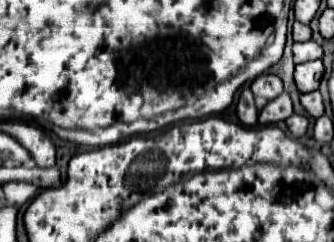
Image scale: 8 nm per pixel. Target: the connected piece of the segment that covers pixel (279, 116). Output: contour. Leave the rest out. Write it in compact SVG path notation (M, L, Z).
M284 92L284 94L280 94L280 96L274 98L274 100L270 100L270 102L264 106L264 110L262 110L260 116L258 116L258 122L260 122L262 126L266 126L266 124L276 124L276 122L280 122L280 120L286 120L288 116L292 116L292 100L290 100L290 96Z

